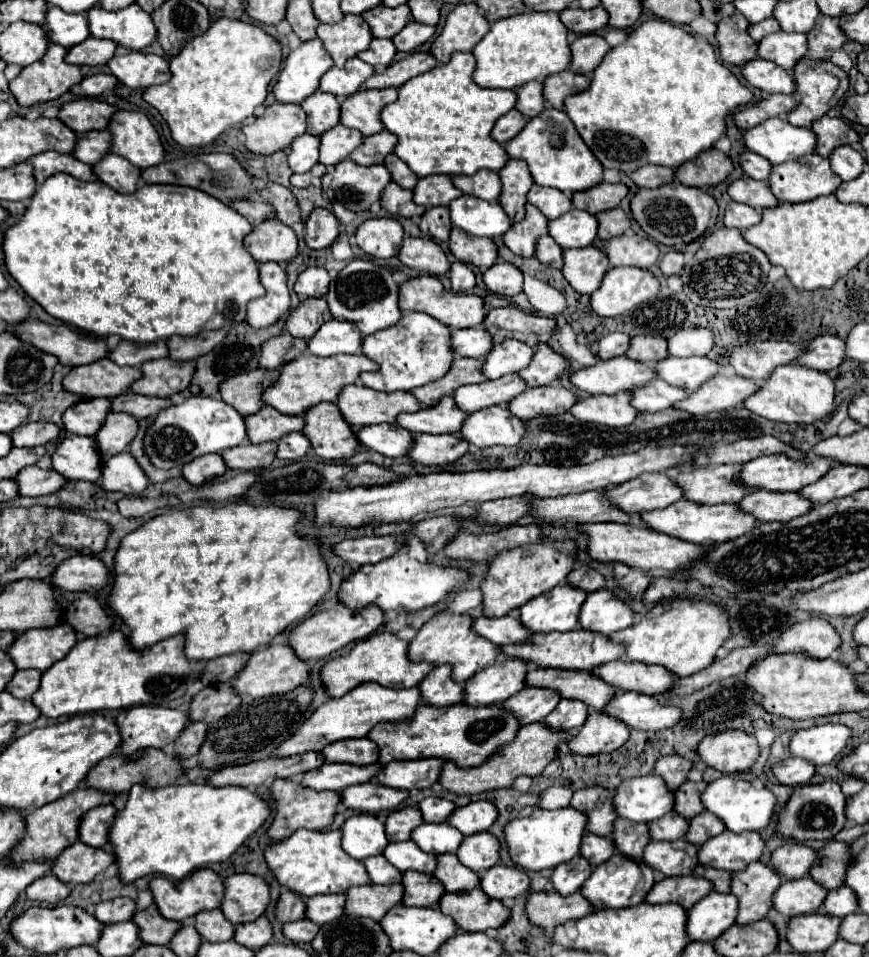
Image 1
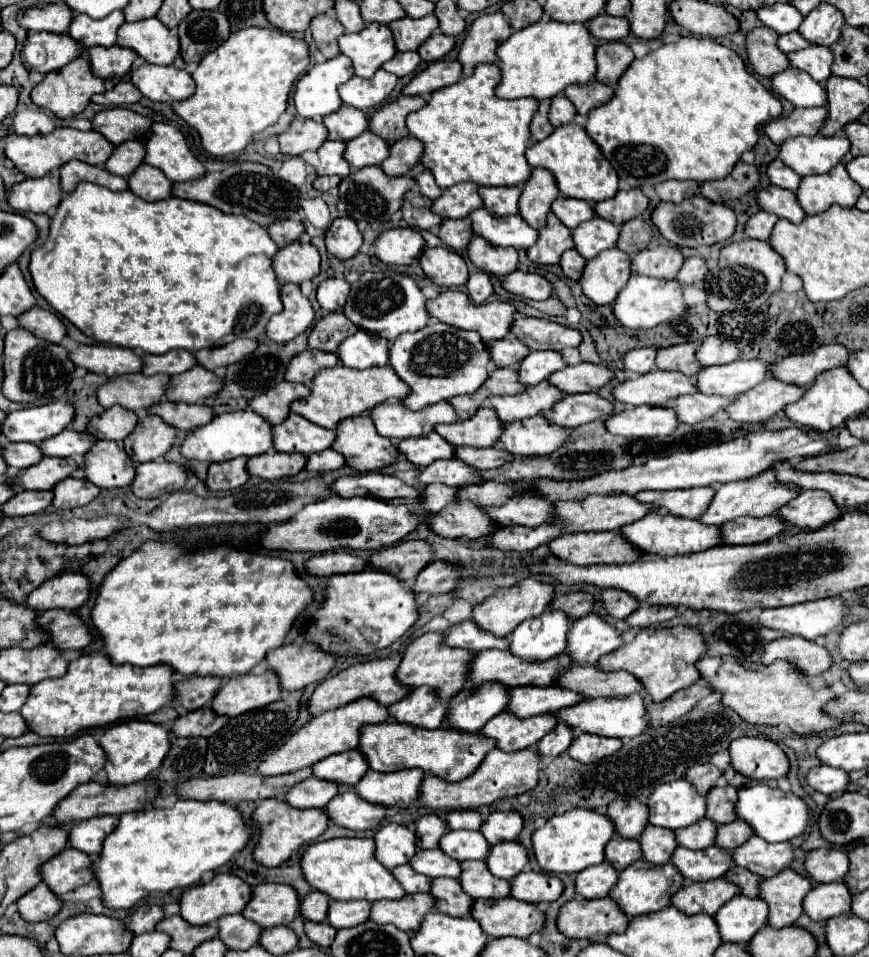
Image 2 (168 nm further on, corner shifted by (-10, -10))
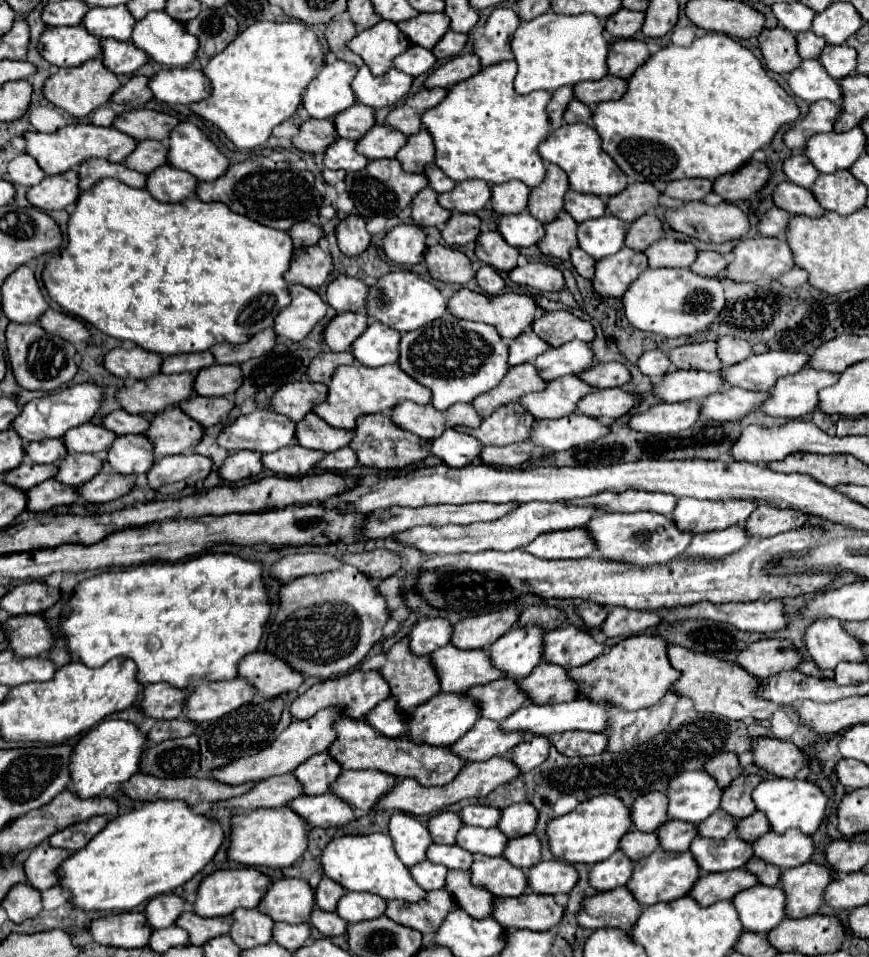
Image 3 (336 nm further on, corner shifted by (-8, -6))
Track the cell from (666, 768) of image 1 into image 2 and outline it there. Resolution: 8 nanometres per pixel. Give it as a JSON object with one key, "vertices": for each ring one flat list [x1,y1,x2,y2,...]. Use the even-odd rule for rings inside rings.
{"vertices":[[694,764,684,772,684,778,696,788,698,794,708,794,714,782,720,778,720,770,714,764]]}

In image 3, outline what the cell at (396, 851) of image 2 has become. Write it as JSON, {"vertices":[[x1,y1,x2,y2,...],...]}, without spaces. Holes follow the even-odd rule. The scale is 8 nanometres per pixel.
{"vertices":[[394,812,390,820,390,836,396,846,396,854,410,868,426,860,426,850,432,842,430,830,410,814]]}

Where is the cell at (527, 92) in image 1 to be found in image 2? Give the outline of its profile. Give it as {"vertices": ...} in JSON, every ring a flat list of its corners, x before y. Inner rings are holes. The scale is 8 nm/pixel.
{"vertices":[[558,94,558,96,552,98,550,112,548,112,548,120,552,122,554,128,570,122,570,120,574,118,574,114,576,114,576,110,574,110,574,106,566,100,564,94]]}

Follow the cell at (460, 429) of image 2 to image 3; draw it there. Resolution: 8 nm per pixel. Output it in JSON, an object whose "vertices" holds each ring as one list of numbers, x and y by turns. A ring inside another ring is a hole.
{"vertices":[[514,402,514,404,506,404,506,406,498,408,498,412,494,412,494,416,484,418,482,426,476,428,476,430,472,430,472,428,456,428,456,430,462,430,466,434,478,436,478,440,480,440,483,446,506,446,512,444,512,442,526,442,526,440,530,440,532,422,534,422,534,416,530,412,526,412,522,404]]}

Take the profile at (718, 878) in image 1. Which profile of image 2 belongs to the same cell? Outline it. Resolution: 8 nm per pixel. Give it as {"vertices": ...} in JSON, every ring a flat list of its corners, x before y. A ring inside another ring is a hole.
{"vertices":[[732,866,726,876,724,876,728,882,736,884,740,888,740,892,748,898,756,898,758,896,758,882,760,882,760,876,744,870,744,868,736,868]]}

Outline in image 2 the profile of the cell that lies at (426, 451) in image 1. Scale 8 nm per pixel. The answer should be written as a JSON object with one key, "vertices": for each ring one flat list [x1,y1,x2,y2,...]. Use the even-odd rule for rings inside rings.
{"vertices":[[458,446,454,450,454,458,462,460,474,470,488,470,488,468,498,468,504,462,508,462,512,456,504,454,502,448,490,446,490,448,468,448,468,446]]}

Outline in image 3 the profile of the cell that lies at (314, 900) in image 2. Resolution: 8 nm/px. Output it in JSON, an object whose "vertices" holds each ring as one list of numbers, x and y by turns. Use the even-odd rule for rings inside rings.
{"vertices":[[322,878,316,888,316,908,322,908,326,912,334,912,338,900,346,894,346,888,330,878]]}

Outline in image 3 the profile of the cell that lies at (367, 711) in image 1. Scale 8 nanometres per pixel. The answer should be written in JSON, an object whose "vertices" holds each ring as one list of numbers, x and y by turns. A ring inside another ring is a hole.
{"vertices":[[328,708,328,710,320,710,318,714,314,714,308,720,296,720,292,722,268,748,240,758,236,762,226,764,224,768,218,768,214,772,210,772,210,778,222,782,222,784,230,784,230,786,238,786,238,784,246,784,246,782,258,782,258,780,266,780,270,776,278,776,278,774,288,774,294,772,304,760,308,760,310,756,324,752,326,746,330,746,334,742,334,728,332,722,340,716,340,708]]}

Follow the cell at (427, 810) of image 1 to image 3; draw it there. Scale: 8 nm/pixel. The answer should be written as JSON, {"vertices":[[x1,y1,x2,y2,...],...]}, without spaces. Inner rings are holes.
{"vertices":[[466,806,462,812,460,812,464,824,470,824,470,826,482,826,482,828,492,828,498,824,500,816,502,816,502,810,498,808,492,808,492,806]]}

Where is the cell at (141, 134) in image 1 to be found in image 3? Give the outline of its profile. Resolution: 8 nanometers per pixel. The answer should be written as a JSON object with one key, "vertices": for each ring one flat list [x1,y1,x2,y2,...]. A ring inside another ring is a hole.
{"vertices":[[182,122,170,134,170,164,194,174,198,180,216,180,226,174,230,160,220,152,220,148,192,122]]}

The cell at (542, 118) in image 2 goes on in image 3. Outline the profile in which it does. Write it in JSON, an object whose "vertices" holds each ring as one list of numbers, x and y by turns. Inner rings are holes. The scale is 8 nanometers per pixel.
{"vertices":[[574,86,558,88,558,92,554,92,554,96,552,96,550,104,548,104,548,116,550,116,554,128,560,128,564,124,564,110,574,100,574,92,572,90,574,90]]}

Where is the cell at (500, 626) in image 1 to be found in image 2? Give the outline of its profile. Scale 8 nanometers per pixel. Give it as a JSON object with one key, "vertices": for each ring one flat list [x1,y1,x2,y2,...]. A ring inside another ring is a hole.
{"vertices":[[472,620,452,626,446,634,446,644,454,646,454,648,474,650,474,652,482,652,482,650,488,650,488,648,508,650,508,638,498,638,490,632,484,632]]}

